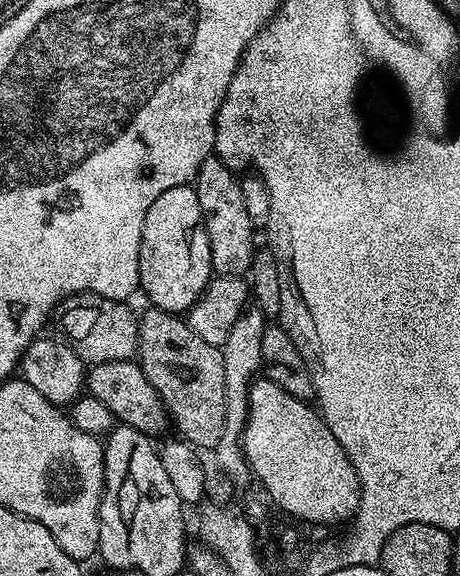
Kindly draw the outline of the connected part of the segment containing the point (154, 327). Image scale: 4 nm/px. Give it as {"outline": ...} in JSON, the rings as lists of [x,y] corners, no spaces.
{"outline":[[[155,307],[145,310],[138,317],[138,364],[168,408],[171,424],[180,432],[177,434],[197,450],[215,450],[218,439],[222,439],[226,403],[226,375],[222,371],[220,346],[205,343],[200,336],[194,335],[183,316]]]}

